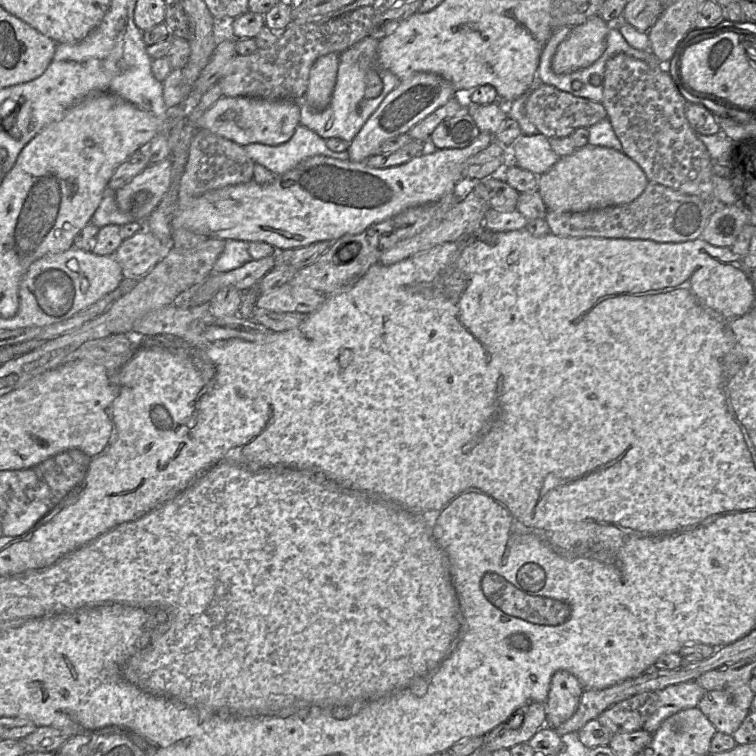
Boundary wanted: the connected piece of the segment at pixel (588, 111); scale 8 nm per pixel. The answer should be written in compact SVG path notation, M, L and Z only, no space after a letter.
M540 84L531 92L525 103L525 115L547 138L567 137L579 127L589 128L607 118L606 109L601 103L573 96L546 84Z

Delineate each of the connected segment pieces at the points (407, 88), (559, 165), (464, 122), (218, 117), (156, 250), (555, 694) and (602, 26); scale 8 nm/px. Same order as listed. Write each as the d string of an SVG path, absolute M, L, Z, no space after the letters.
M418 72L400 80L398 86L384 98L350 142L347 148L348 159L353 162L365 162L369 157L377 154L377 149L383 142L407 134L413 126L445 105L454 94L453 86L437 74Z
M587 144L558 161L539 177L541 198L550 210L585 212L632 202L645 190L648 179L623 151Z
M469 113L456 115L442 121L432 132L429 146L436 149L465 148L480 134L473 117Z
M222 96L197 121L197 129L205 129L245 146L250 143L279 145L287 142L294 134L300 121L298 101L271 101L253 97Z
M146 228L124 239L114 257L123 270L124 277L141 278L163 258L170 248Z
M557 671L551 680L545 701L545 726L556 729L575 713L584 689L570 672Z
M597 14L572 27L552 58L553 72L557 75L569 74L595 63L606 49L610 26Z

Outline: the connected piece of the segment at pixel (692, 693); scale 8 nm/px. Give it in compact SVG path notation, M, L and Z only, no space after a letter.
M690 680L651 692L658 692L658 708L646 720L642 730L653 734L668 717L681 710L697 707L706 690L695 680Z

